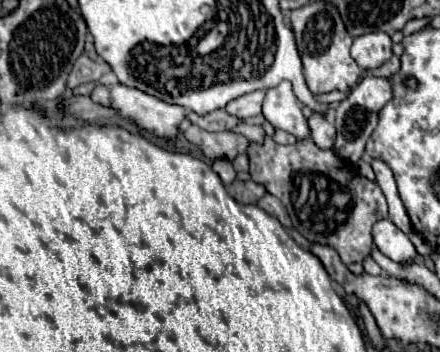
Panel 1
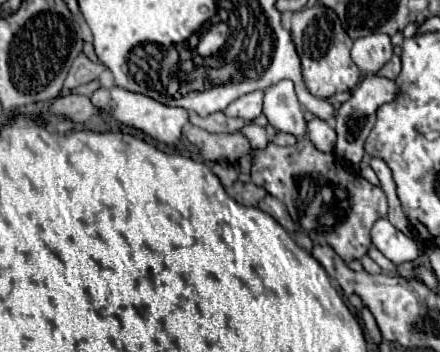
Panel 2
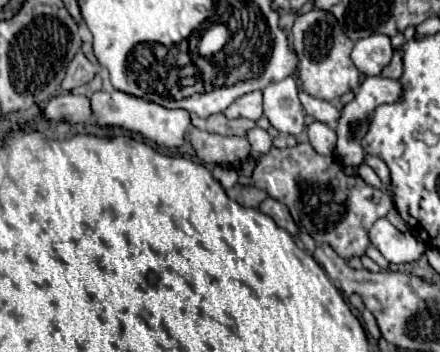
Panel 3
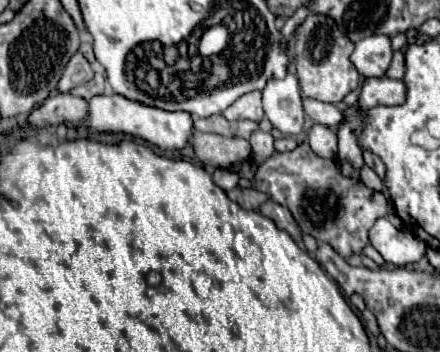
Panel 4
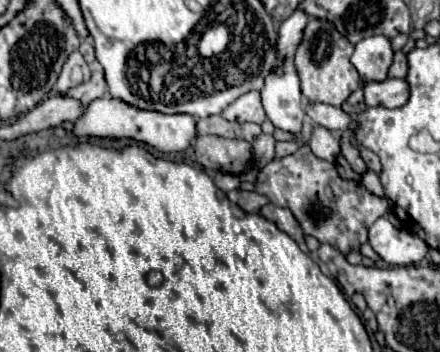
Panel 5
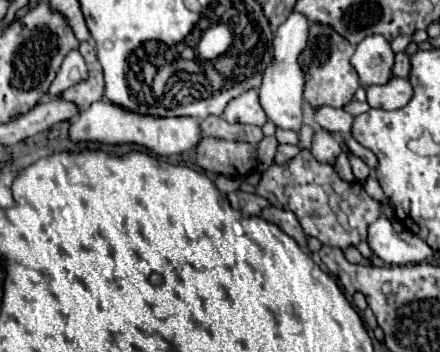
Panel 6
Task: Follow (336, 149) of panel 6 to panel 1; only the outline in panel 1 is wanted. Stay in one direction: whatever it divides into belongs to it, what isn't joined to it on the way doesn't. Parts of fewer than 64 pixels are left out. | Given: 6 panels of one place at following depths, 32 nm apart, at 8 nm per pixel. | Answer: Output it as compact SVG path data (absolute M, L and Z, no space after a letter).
M312 112L312 116L308 118L308 126L310 126L310 136L312 136L312 140L314 140L320 148L332 148L334 138L336 138L336 128L334 128L334 124L326 118L326 114Z

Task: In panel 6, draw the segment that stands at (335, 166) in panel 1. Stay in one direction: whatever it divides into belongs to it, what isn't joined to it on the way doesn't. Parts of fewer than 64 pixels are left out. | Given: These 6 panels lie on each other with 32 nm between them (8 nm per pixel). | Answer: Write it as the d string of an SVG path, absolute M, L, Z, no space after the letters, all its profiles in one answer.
M300 150L286 164L270 164L262 172L256 192L268 198L270 204L292 210L306 236L314 236L322 244L338 246L340 250L366 240L368 226L384 214L384 204L370 198L360 182L342 180L332 164L318 162L310 150Z

